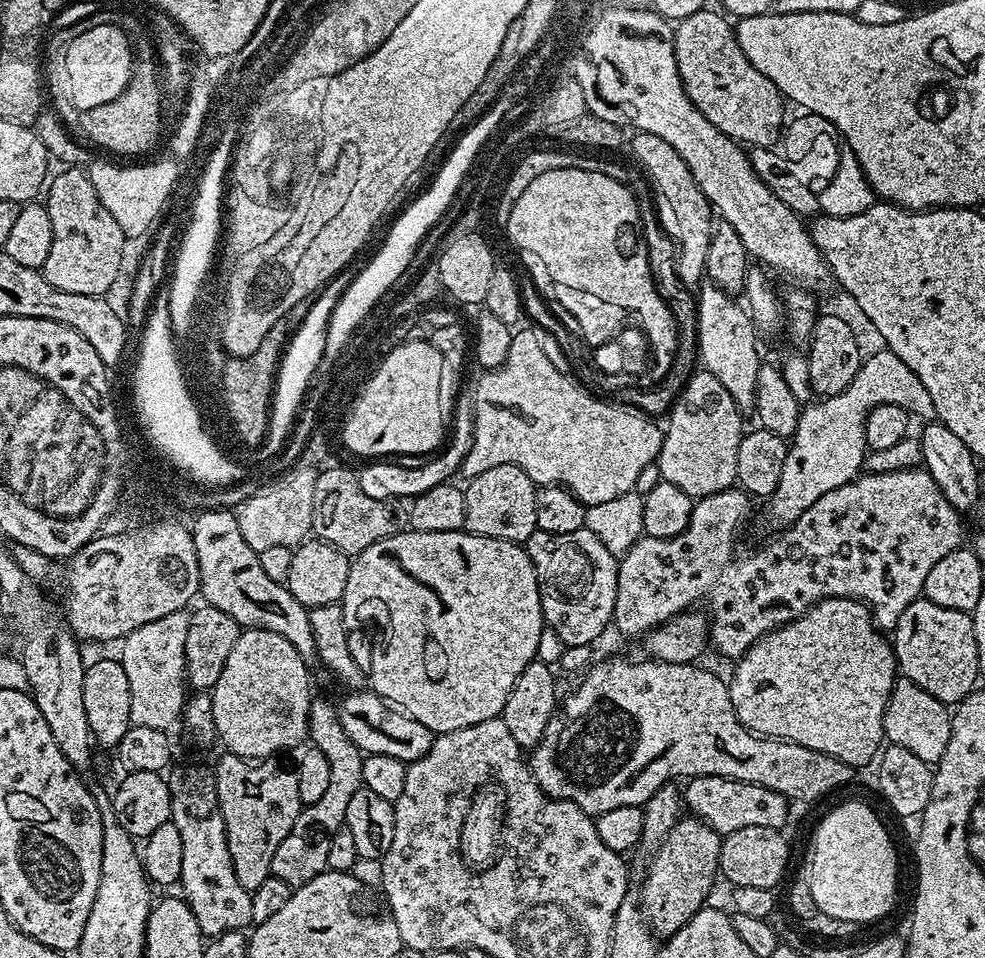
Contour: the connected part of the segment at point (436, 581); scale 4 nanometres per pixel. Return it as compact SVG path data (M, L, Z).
M401 530L393 536L374 542L374 546L366 546L366 550L355 553L348 566L348 581L342 601L345 621L357 620L360 624L368 624L373 620L380 633L376 636L376 645L372 648L372 672L370 668L370 688L395 706L405 715L422 722L434 732L453 732L466 726L474 726L478 722L497 719L506 706L506 698L510 698L510 690L514 690L514 682L526 670L531 660L537 659L540 639L546 636L546 625L542 606L540 605L540 587L536 577L536 568L532 559L521 545L505 540L495 540L485 536L475 536L473 532L461 530L458 532L414 532Z

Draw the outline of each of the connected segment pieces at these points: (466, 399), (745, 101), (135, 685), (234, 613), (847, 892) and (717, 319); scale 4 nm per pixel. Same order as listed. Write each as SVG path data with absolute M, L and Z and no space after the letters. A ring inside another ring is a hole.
M466 394L459 398L454 414L454 430L450 446L447 446L432 461L418 467L398 466L396 462L372 462L358 474L359 486L370 498L379 500L403 499L417 496L430 490L430 487L447 483L455 471L458 472L464 463L466 454L469 453L473 442L473 404L472 396Z
M705 6L690 14L674 28L674 54L684 90L705 118L737 144L772 148L775 140L777 143L781 139L786 124L785 97L766 74L750 66L738 46L733 25L719 11L711 12L710 8Z
M178 611L138 626L122 640L122 663L130 682L130 714L132 723L138 726L154 726L171 729L171 724L181 719L186 701L186 677L184 675L184 650L187 611Z
M206 508L199 511L193 518L195 520L193 523L191 522L190 529L194 548L196 548L196 558L198 558L199 593L202 598L204 596L205 600L203 601L211 608L229 614L243 629L264 629L280 634L298 650L304 665L309 668L315 667L319 656L317 648L314 646L314 634L310 627L308 609L290 594L285 585L276 583L272 578L267 577L266 570L262 569L259 553L247 545L242 532L238 529L235 513L228 508Z
M852 800L849 804L840 804L833 812L828 812L820 820L820 825L816 828L816 833L812 836L812 861L806 865L806 871L810 880L811 893L814 894L817 913L821 917L829 916L832 920L841 920L844 924L868 924L871 920L880 920L892 908L892 903L896 900L896 848L892 845L892 840L888 837L888 832L884 829L884 824L872 813L872 808L868 804L859 804Z
M707 282L699 285L698 303L698 334L700 346L698 360L701 365L730 393L730 398L739 406L741 413L748 414L756 406L756 387L758 386L758 370L762 366L760 352L756 349L758 339L752 327L752 319L739 303L736 304L731 295L726 294L714 284Z

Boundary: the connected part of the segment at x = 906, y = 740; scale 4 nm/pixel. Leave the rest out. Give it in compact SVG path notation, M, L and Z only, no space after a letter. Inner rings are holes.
M897 679L884 715L884 738L888 744L902 746L922 762L935 766L940 763L942 754L946 754L946 742L950 742L951 729L952 717L941 700L914 682Z

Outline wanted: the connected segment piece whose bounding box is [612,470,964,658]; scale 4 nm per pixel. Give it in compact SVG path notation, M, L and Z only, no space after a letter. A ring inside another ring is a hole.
M897 470L894 472L879 472L861 474L852 481L851 484L842 486L838 490L830 490L830 494L822 494L814 506L810 506L800 515L794 523L789 524L779 534L773 538L769 544L764 544L761 548L756 548L753 552L744 552L739 556L736 553L736 535L740 532L740 527L748 520L748 503L750 497L743 490L729 490L726 492L715 492L709 496L699 497L693 503L690 522L682 534L674 538L654 538L653 536L641 536L634 542L634 546L619 559L620 569L618 570L618 598L614 602L614 628L617 628L624 636L643 637L645 634L657 628L659 624L666 624L672 621L679 612L686 612L700 606L705 600L708 603L707 611L710 613L710 644L714 649L717 648L724 656L739 658L746 655L750 649L756 645L763 636L769 636L771 632L777 632L784 624L796 620L802 614L806 614L816 604L817 600L833 600L834 598L847 598L848 600L859 600L861 604L868 607L872 613L873 621L877 628L881 630L895 629L898 618L902 618L902 610L910 606L913 602L921 599L926 574L934 570L942 558L946 558L951 552L957 551L961 547L960 539L964 536L964 524L961 513L946 502L942 490L930 478L930 474L923 470Z

